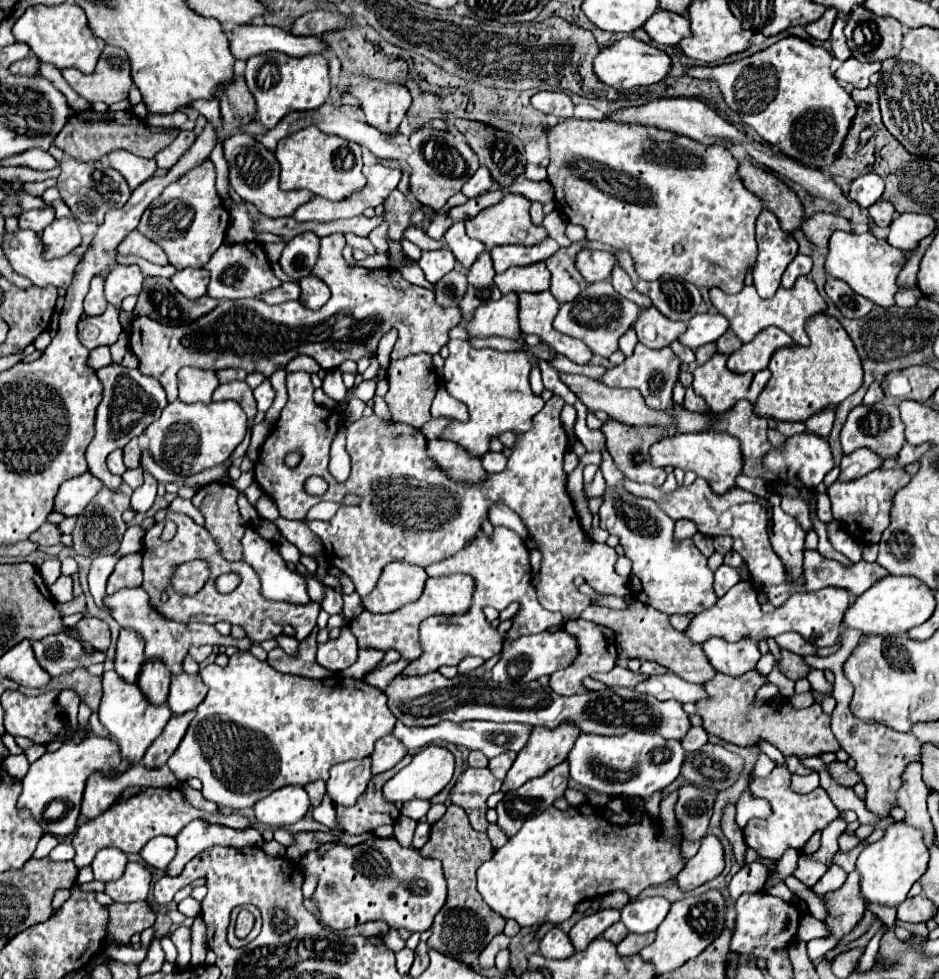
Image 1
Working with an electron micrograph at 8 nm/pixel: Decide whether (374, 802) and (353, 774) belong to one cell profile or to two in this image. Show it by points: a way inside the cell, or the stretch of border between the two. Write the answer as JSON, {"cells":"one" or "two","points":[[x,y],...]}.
{"cells":"two","points":[[334,805],[352,806],[357,801],[357,798],[365,792],[374,775]]}

